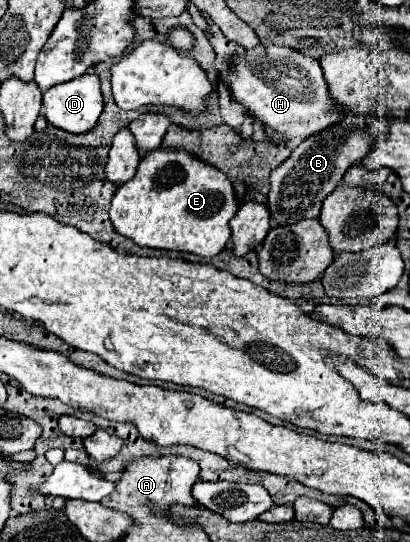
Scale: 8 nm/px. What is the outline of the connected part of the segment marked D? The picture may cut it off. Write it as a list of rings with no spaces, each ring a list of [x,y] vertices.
[[[84,74],[80,78],[74,78],[72,82],[62,82],[60,86],[52,86],[50,90],[46,90],[42,114],[48,120],[48,124],[72,134],[82,134],[88,132],[98,122],[102,108],[104,108],[104,100],[100,90],[100,78],[96,74]]]

